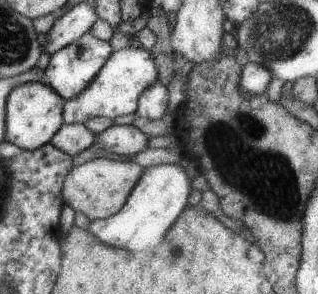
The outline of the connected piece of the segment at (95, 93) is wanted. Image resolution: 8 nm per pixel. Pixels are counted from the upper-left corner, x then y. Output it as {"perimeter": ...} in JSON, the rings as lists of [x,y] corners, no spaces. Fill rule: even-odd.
{"perimeter":[[[128,47],[112,51],[86,88],[63,103],[60,115],[63,122],[68,124],[83,123],[94,117],[113,119],[116,116],[130,114],[136,110],[139,94],[154,81],[158,81],[157,70],[152,55],[146,49]]]}

